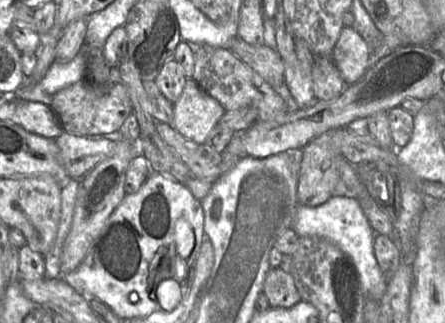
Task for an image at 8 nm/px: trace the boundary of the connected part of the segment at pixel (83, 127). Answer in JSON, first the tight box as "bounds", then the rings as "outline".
{"bounds":[50,78,132,137],"outline":[[[84,78],[56,92],[50,108],[56,114],[63,131],[85,137],[101,137],[119,131],[132,113],[128,90],[121,81],[99,84],[94,78]]]}

